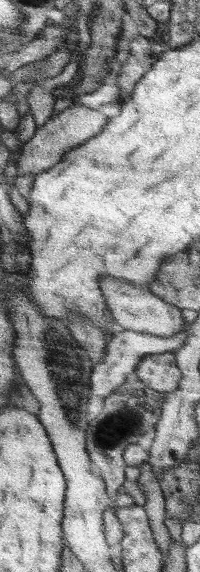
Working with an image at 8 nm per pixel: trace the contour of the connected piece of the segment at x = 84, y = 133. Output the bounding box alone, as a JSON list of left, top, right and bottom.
[18,106,111,175]

